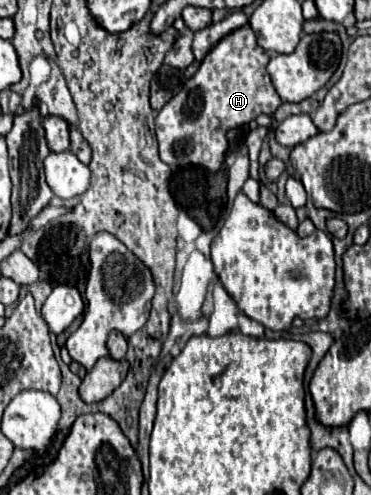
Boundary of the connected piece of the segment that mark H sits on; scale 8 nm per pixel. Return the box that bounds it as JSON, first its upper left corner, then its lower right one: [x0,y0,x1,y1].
[156,25,282,171]

